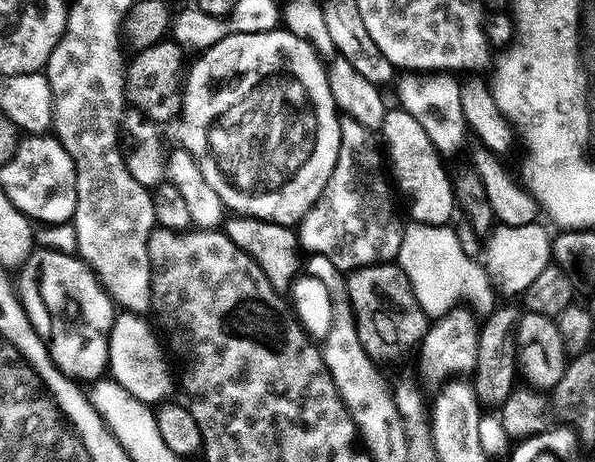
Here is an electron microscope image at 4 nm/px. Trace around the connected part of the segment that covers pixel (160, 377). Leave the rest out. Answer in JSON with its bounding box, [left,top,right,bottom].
[108,315,172,405]

